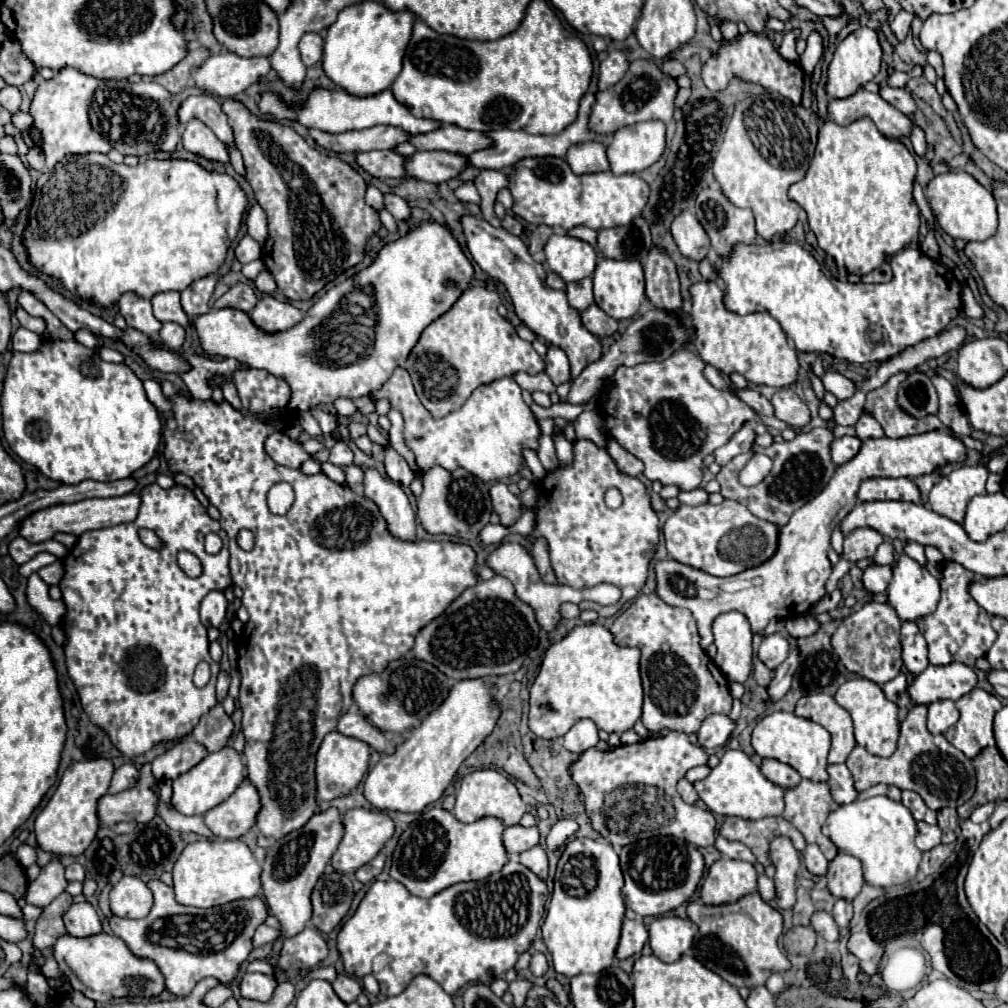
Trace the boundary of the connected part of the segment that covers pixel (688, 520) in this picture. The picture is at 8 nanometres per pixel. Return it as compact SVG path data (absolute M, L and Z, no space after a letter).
M724 500L722 504L680 506L664 524L664 544L668 554L688 566L704 570L712 576L734 576L744 568L762 564L776 552L778 528L748 512L746 506Z

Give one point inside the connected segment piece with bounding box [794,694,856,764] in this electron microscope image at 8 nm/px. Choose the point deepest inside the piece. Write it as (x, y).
(820, 708)

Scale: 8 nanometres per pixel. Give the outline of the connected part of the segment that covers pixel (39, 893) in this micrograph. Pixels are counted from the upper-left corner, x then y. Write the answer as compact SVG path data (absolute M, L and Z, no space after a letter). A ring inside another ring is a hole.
M54 858L50 860L40 876L28 884L28 890L26 890L26 896L24 900L28 904L34 904L34 906L48 906L56 896L60 896L64 890L66 890L66 878L64 878L64 866Z

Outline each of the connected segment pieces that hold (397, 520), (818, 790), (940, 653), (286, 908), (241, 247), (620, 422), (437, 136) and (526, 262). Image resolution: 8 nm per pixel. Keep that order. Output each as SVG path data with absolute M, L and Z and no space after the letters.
M368 468L368 470L364 470L362 494L378 506L378 510L388 526L388 532L394 538L408 540L408 542L418 540L414 510L410 508L408 496L402 492L402 488L398 484L382 478L376 470Z
M802 780L796 788L786 790L786 808L782 812L782 816L804 834L806 842L820 846L828 860L834 860L838 850L832 840L822 834L820 828L832 808L834 800L826 782Z
M952 560L942 562L942 576L940 576L940 602L938 608L916 620L920 632L924 634L928 642L928 660L930 664L952 664L962 662L966 666L974 666L980 656L984 656L990 646L996 640L996 630L992 628L990 614L976 604L976 600L970 596L968 586L972 582L978 582L980 576L966 570L962 564L956 564Z
M328 808L316 812L300 830L286 834L284 838L276 840L272 848L268 848L262 866L262 886L270 912L282 924L282 934L276 940L276 954L280 952L280 944L288 936L300 932L306 926L306 920L312 916L312 906L310 906L312 888L320 878L320 874L324 872L326 864L330 862L332 854L336 852L342 836L344 836L342 814L336 808Z
M244 236L238 246L236 246L236 258L246 264L246 262L252 262L252 260L260 260L262 258L262 246L250 238L250 236Z
M684 348L684 350L674 352L674 354L672 354L668 360L664 360L664 362L648 362L648 364L636 364L636 366L618 366L616 372L614 372L612 378L610 378L608 390L604 392L604 398L600 400L600 414L602 414L602 418L604 418L604 428L606 428L608 436L610 436L612 440L616 440L626 452L634 454L636 458L640 458L640 460L644 462L644 476L646 476L650 482L658 480L662 486L672 484L672 486L678 486L680 490L694 490L694 488L698 488L700 482L702 482L702 474L704 474L704 470L702 470L702 460L704 460L708 454L712 454L716 448L724 446L724 444L732 438L732 434L740 430L740 426L742 426L746 420L756 418L756 412L754 412L748 404L744 404L734 392L716 390L716 388L706 380L706 376L704 376L704 366L706 366L706 364L698 358L698 354L696 354L694 348Z
M452 124L440 126L434 132L428 134L416 134L410 138L410 142L418 150L446 150L454 154L472 154L484 148L492 148L494 140L482 132L462 130Z
M462 216L460 224L464 228L466 246L474 258L474 262L488 276L500 280L506 286L518 318L532 332L536 332L540 338L562 348L568 354L570 366L572 366L572 376L578 376L586 364L590 364L592 360L598 360L602 356L602 346L600 346L598 338L592 336L584 328L584 324L580 320L580 312L576 312L572 306L568 306L566 292L552 290L544 284L544 278L546 278L544 266L536 264L532 260L532 256L528 256L526 244L518 236L506 232L504 228L494 228L492 224L488 224L482 218L476 218L476 216Z

